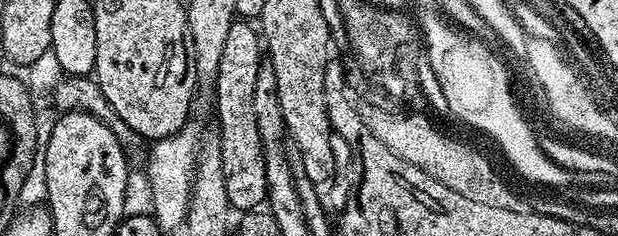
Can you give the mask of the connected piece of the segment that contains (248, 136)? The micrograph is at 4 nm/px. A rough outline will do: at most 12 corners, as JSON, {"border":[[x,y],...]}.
{"border":[[229,26],[215,112],[225,194],[243,213],[267,199],[253,93],[260,33]]}

